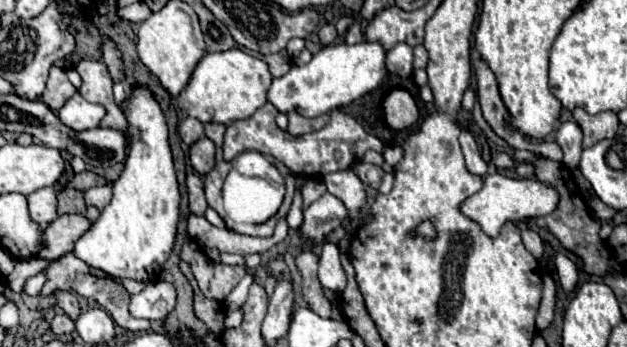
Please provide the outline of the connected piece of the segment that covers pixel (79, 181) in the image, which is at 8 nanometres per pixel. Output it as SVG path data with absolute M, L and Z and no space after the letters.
M79 172L79 174L75 174L75 178L71 180L71 186L75 188L75 190L81 190L81 192L85 192L85 190L89 190L89 188L93 188L93 186L103 186L105 184L105 178L101 178L101 176L97 176L97 174L93 174L93 172Z

